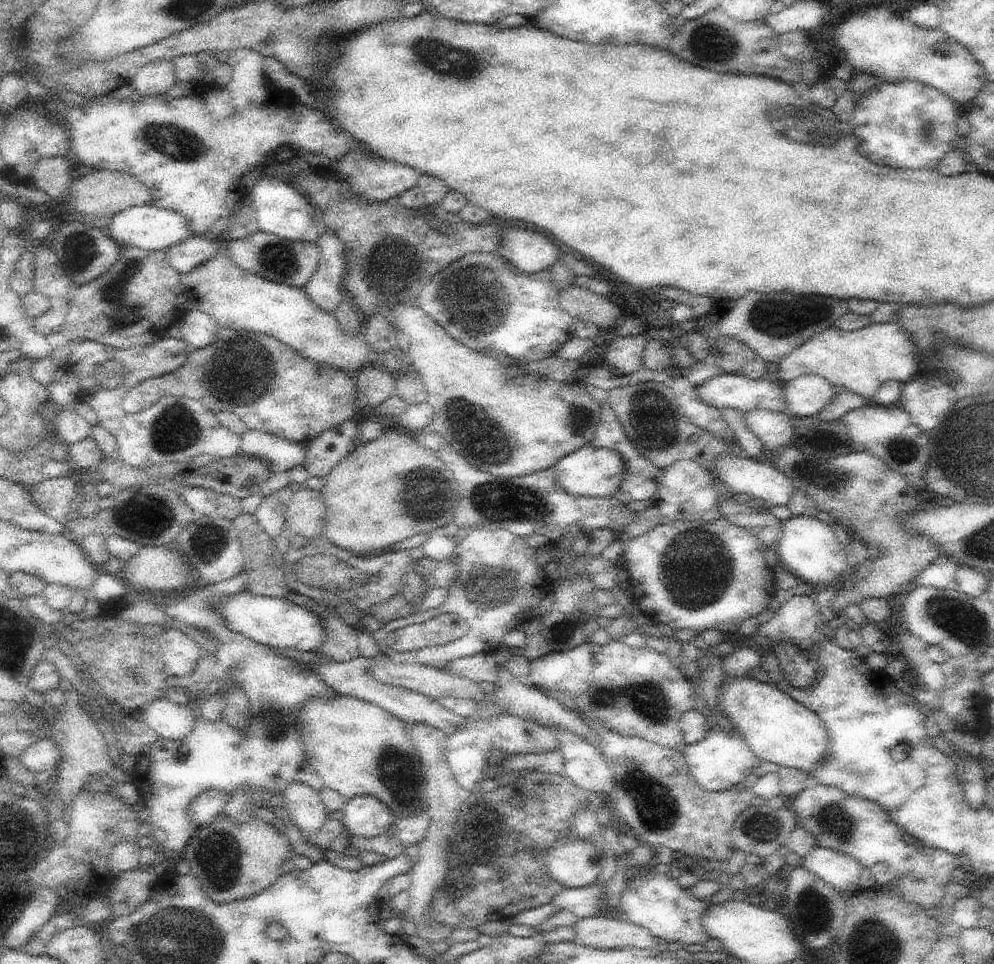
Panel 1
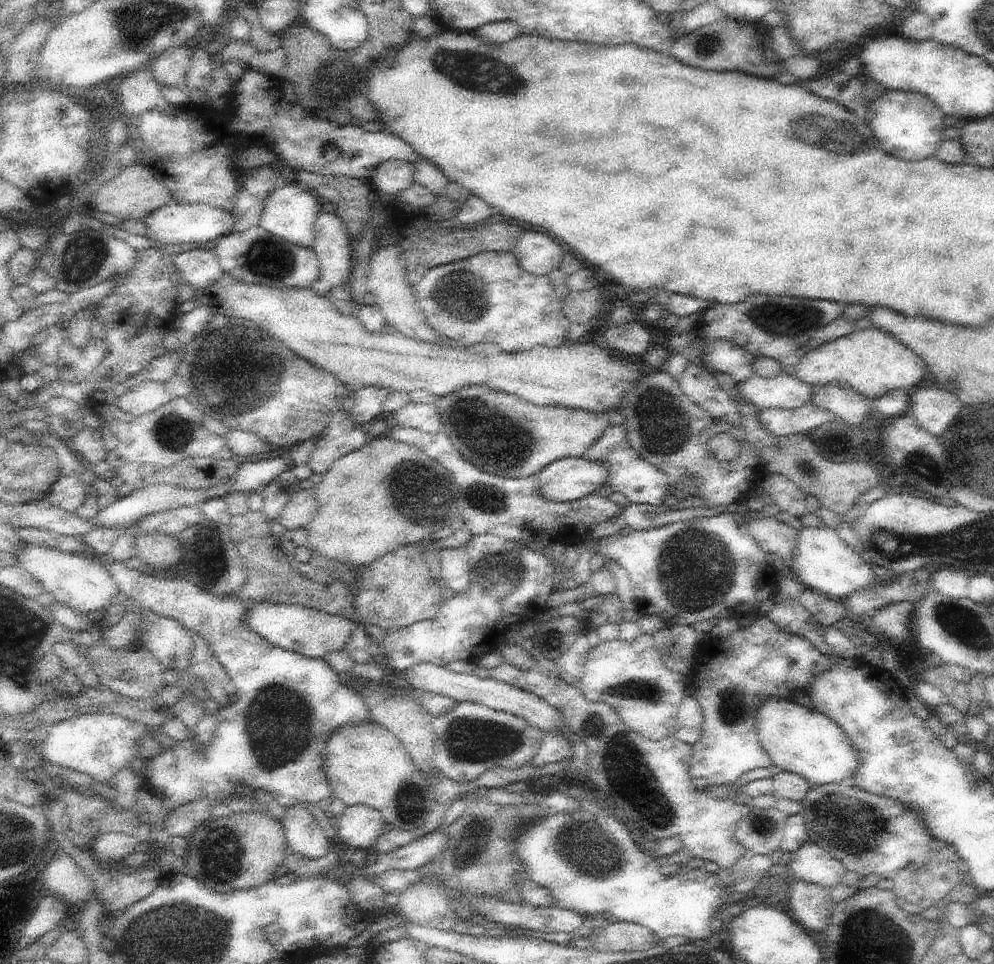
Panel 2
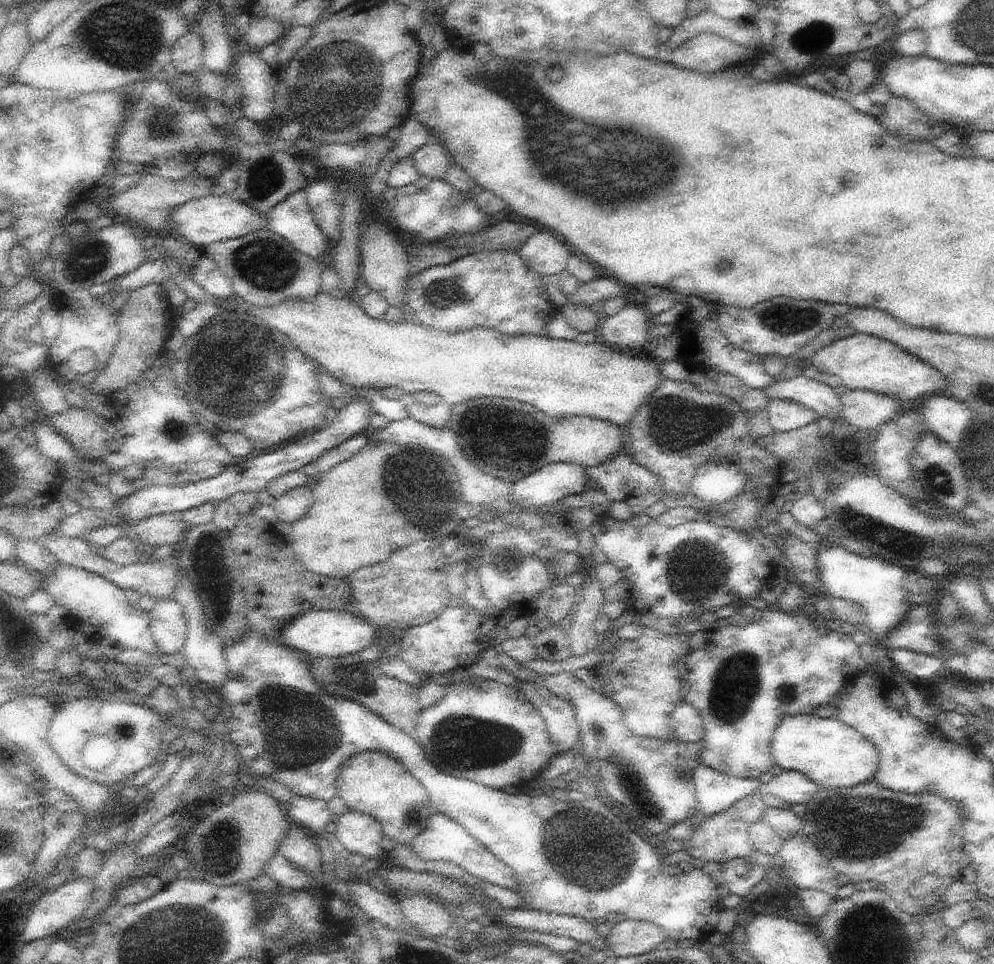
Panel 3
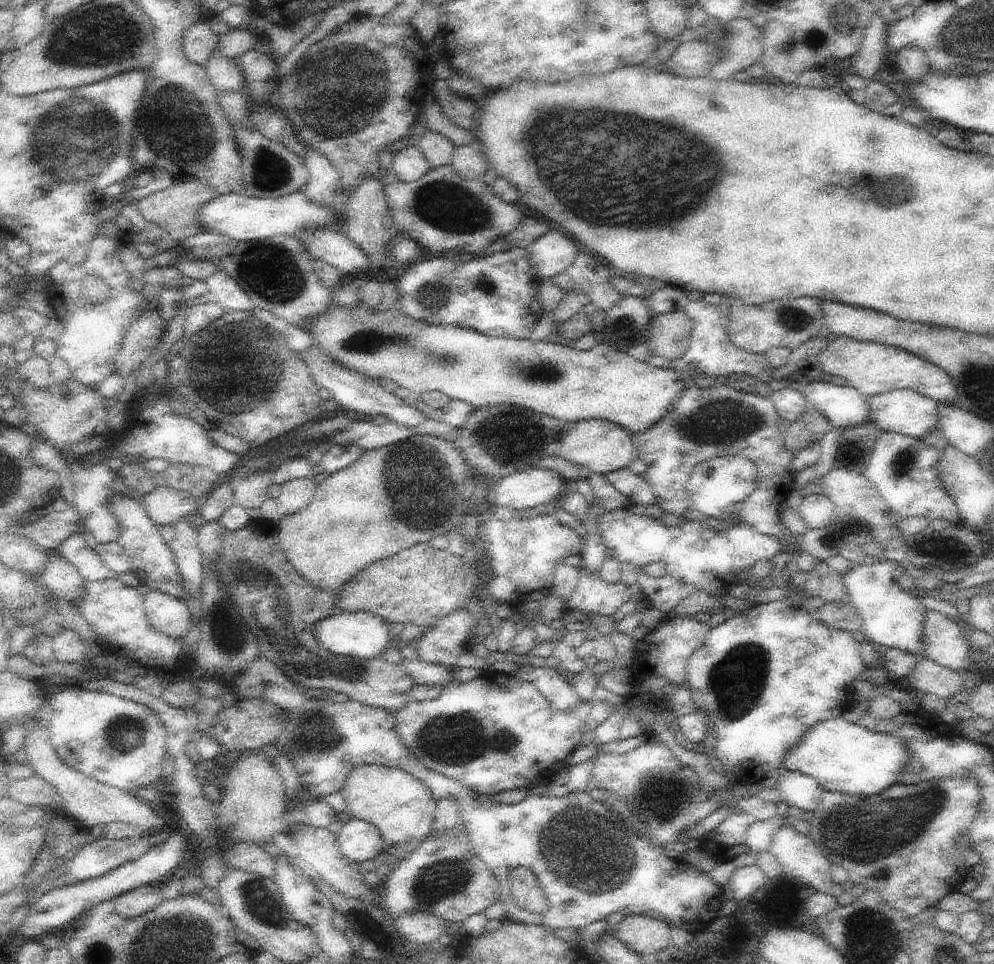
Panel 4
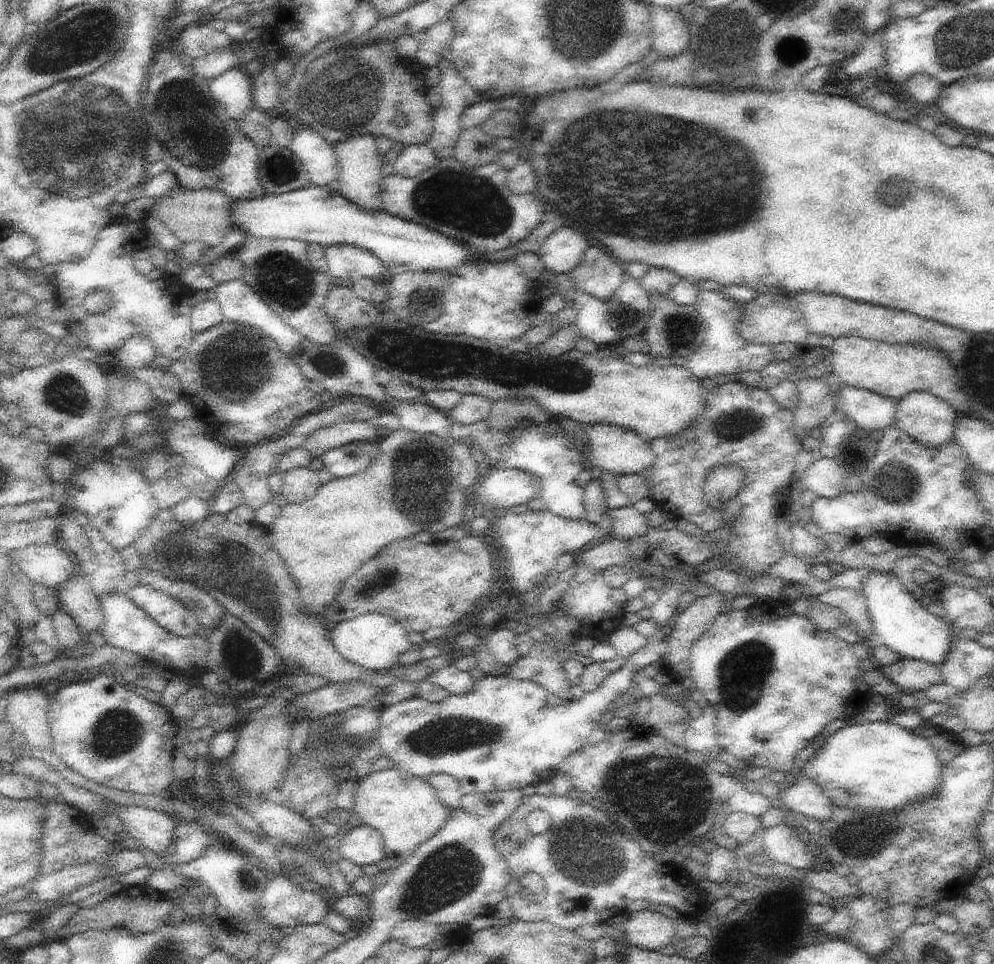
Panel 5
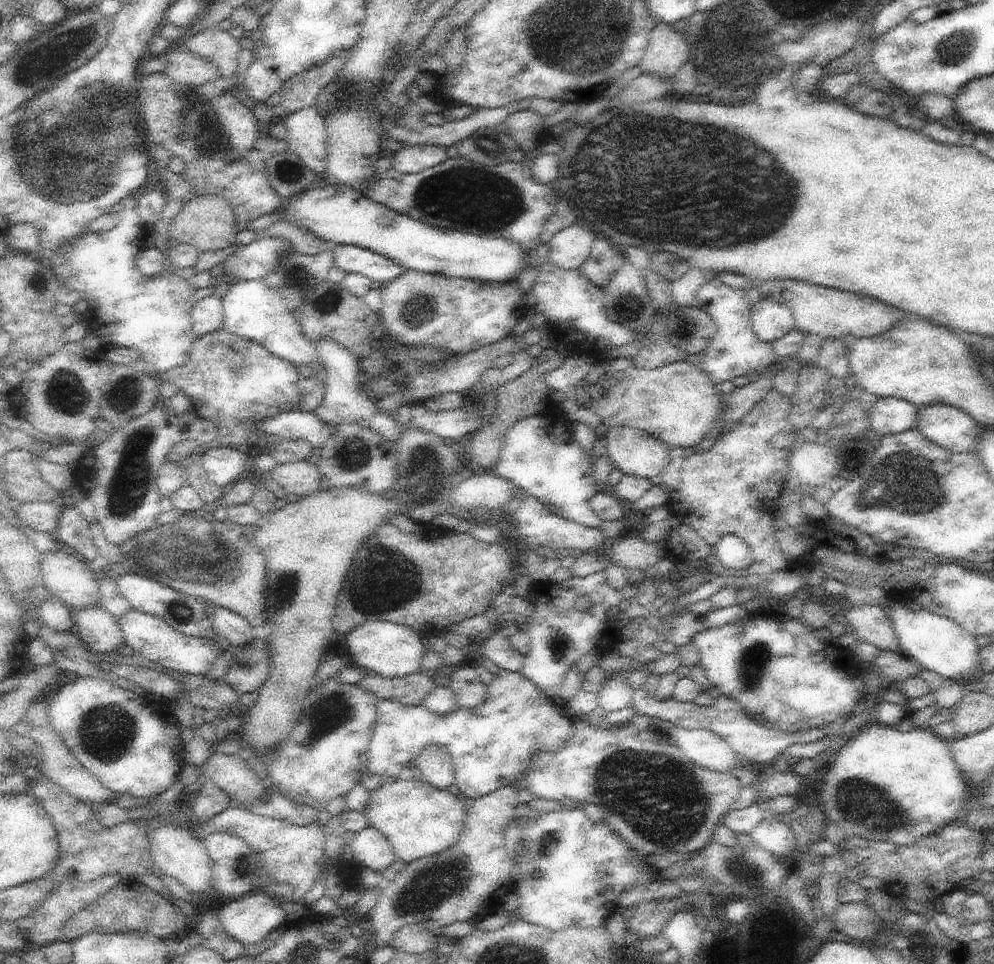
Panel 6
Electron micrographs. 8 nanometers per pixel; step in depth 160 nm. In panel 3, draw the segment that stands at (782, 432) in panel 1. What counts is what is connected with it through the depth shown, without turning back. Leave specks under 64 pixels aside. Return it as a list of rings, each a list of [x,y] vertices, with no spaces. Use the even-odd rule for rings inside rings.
[[[786,399],[770,400],[765,413],[768,414],[769,424],[774,430],[786,432],[818,421],[819,417],[815,410]]]

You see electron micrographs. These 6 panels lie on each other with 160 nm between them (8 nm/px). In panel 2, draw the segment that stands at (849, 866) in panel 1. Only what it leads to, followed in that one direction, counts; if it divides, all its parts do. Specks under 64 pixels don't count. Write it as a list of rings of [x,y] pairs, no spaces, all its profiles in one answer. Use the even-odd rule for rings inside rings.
[[[809,841],[796,850],[796,857],[788,868],[792,868],[790,873],[794,879],[812,882],[830,890],[836,887],[849,871],[842,862]]]

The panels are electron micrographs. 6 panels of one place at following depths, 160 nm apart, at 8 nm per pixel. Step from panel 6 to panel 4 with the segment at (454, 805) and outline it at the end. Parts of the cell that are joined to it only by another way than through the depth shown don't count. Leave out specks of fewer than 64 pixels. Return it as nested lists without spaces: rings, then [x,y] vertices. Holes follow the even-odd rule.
[[[376,764],[358,766],[348,774],[343,789],[348,813],[378,828],[383,850],[391,855],[397,864],[413,854],[434,830],[438,802],[434,800],[426,784],[400,768]]]

